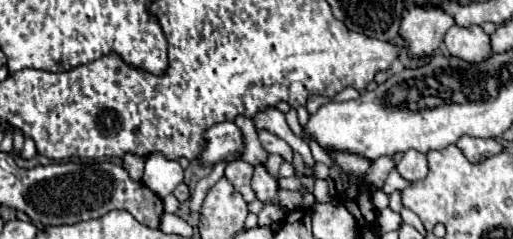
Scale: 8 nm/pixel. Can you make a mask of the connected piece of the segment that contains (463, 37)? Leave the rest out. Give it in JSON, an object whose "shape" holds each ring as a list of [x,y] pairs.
{"shape":[[[453,25],[445,33],[443,41],[445,41],[451,55],[465,59],[465,61],[479,63],[479,61],[487,59],[487,55],[491,53],[489,35],[479,25],[471,25],[471,27]]]}

